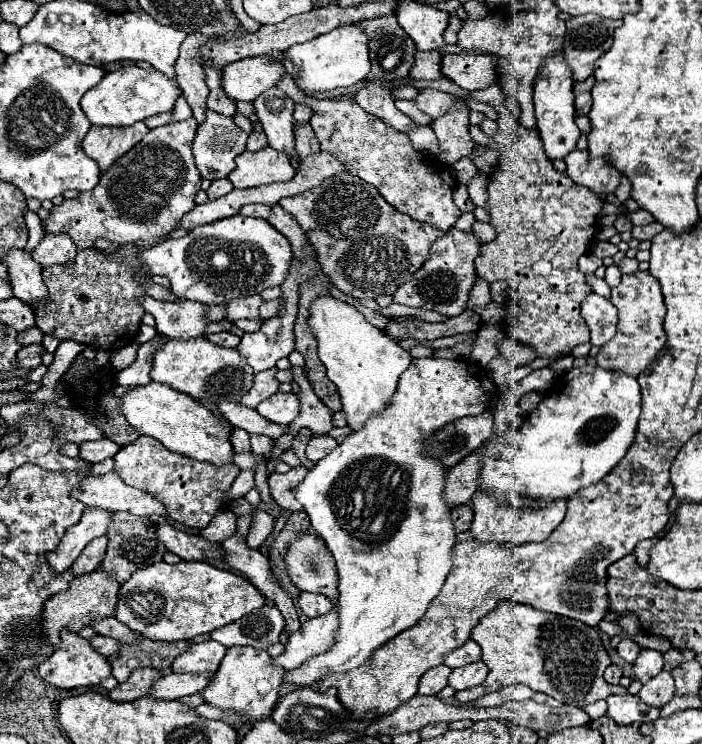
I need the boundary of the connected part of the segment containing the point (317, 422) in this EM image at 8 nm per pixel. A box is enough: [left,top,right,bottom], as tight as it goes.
[275,367,333,449]

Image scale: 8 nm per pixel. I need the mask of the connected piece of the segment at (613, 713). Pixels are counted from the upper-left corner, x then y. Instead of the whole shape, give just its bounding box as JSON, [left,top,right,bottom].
[607,695,659,725]

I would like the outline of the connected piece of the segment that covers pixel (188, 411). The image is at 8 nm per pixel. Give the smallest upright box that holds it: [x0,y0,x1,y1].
[119,383,233,465]

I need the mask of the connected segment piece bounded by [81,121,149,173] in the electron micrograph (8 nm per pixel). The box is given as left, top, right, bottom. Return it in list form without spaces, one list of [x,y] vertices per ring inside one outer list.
[[[143,121],[129,127],[91,127],[81,147],[85,155],[99,165],[101,173],[105,173],[119,157],[139,143],[147,131]]]

